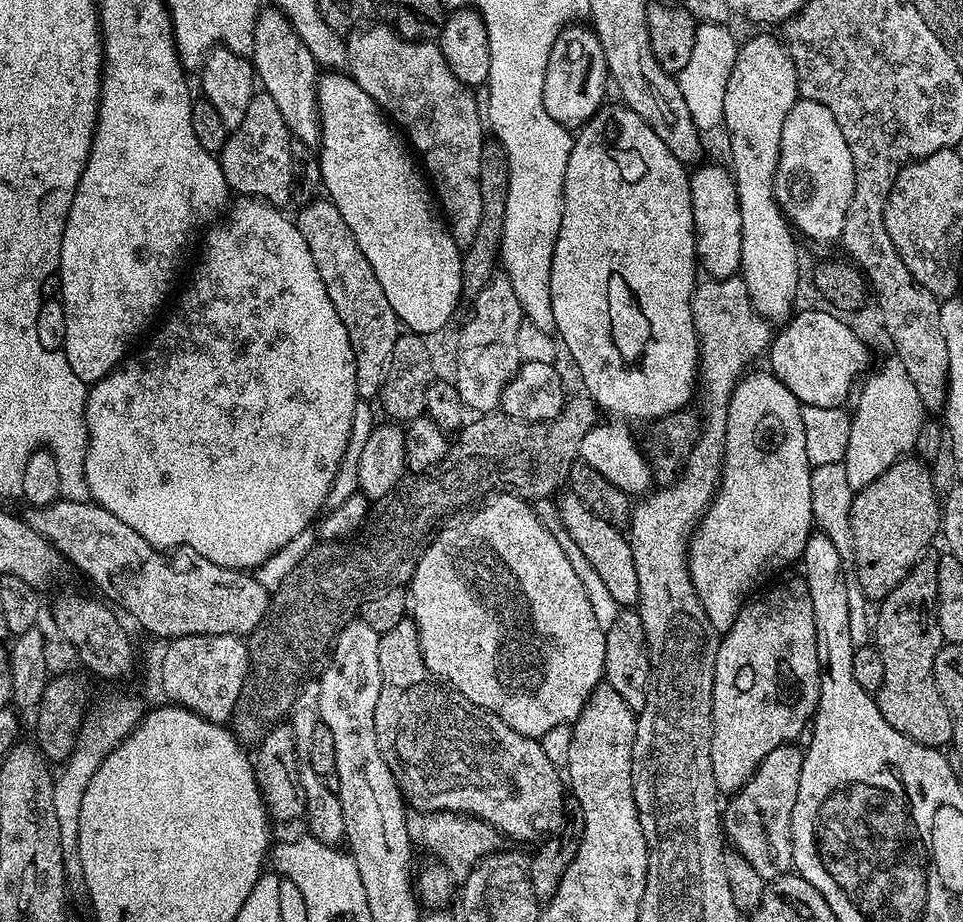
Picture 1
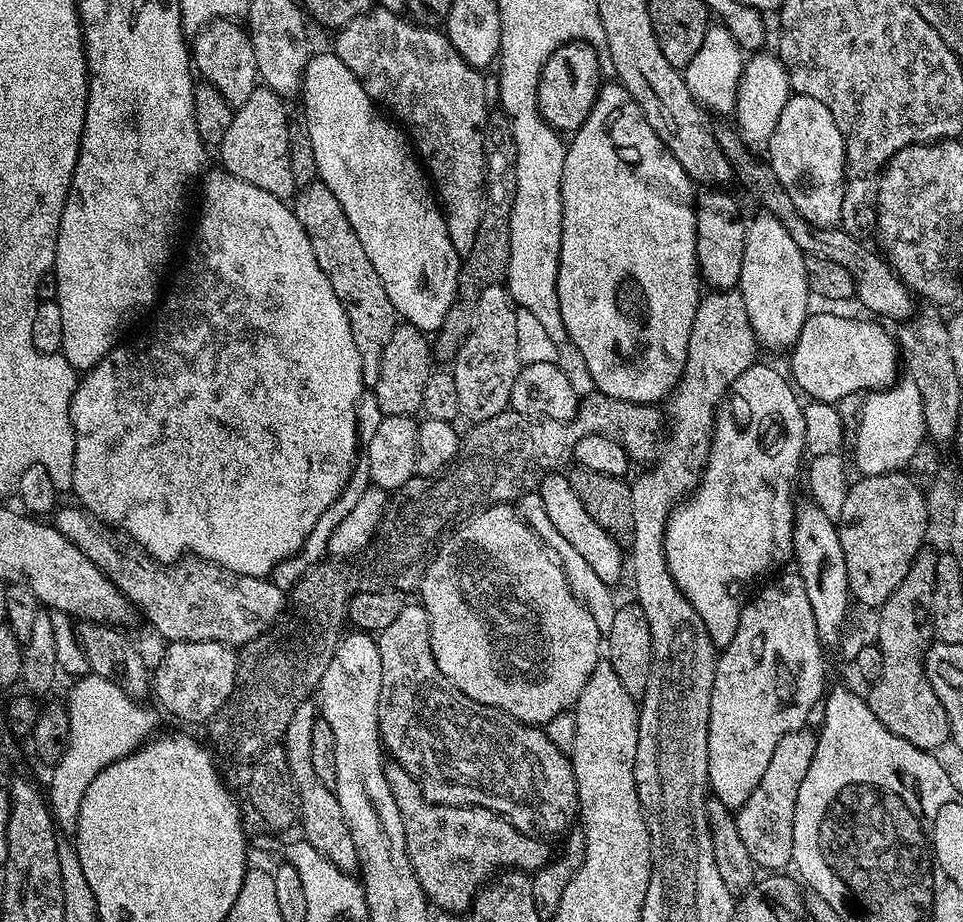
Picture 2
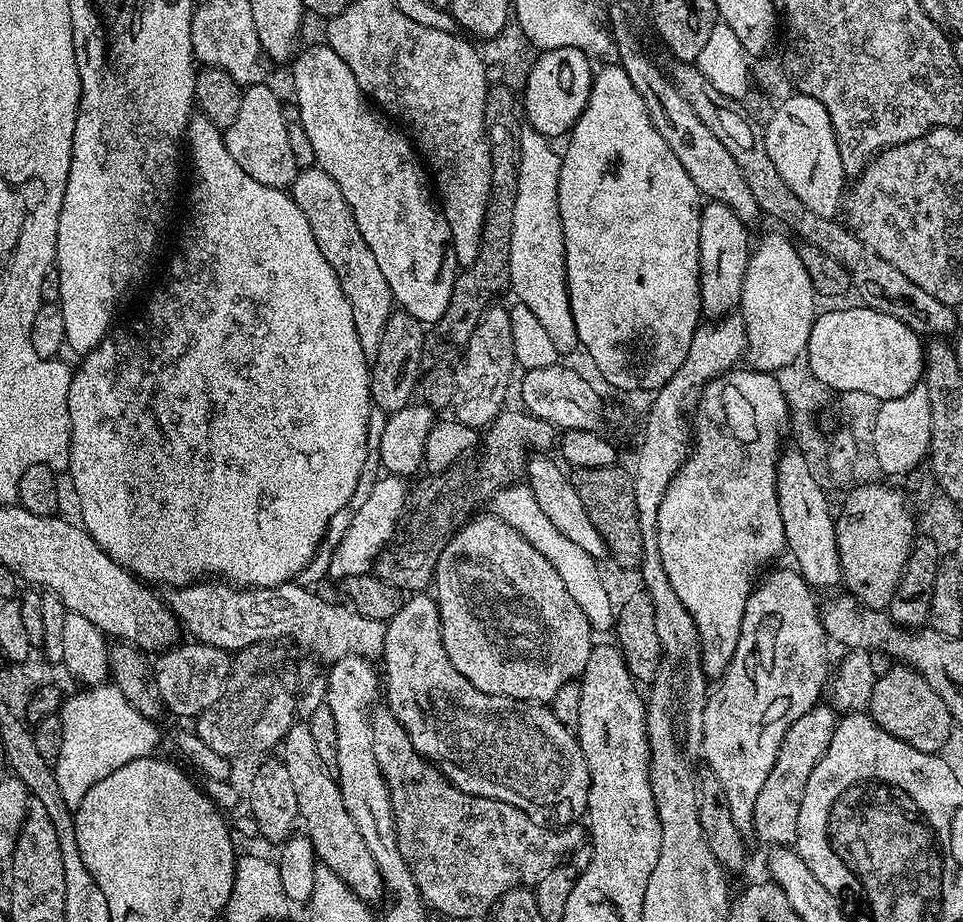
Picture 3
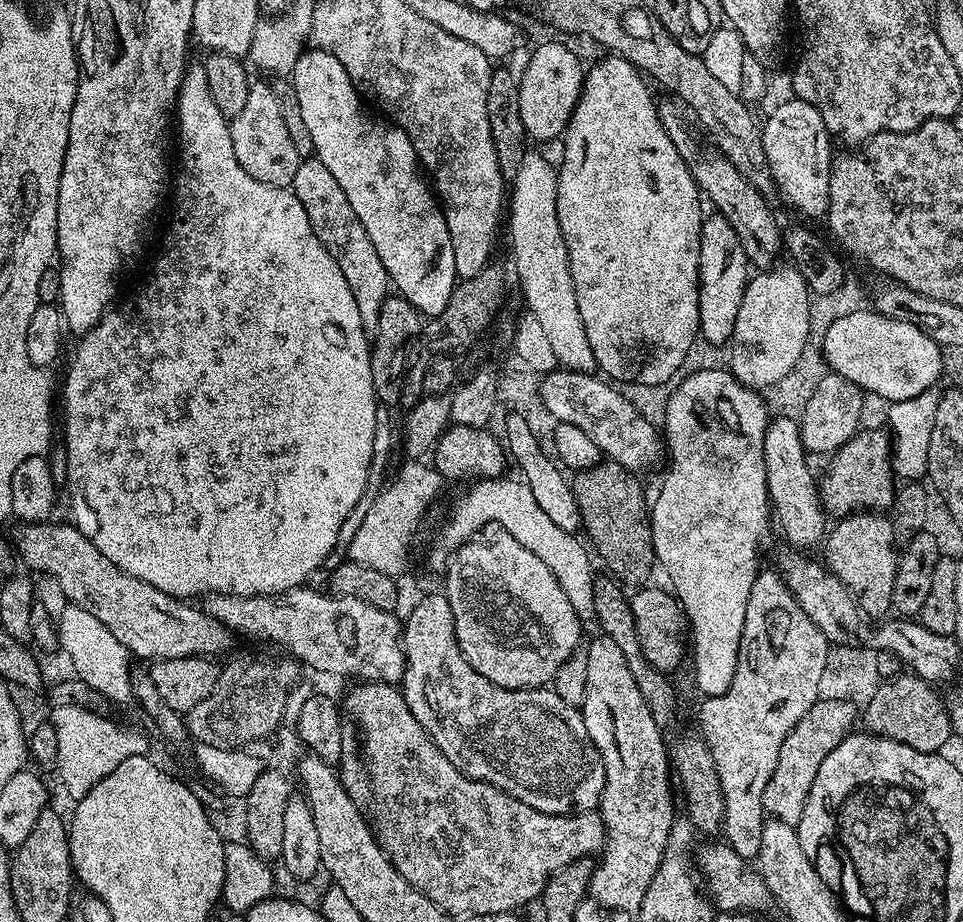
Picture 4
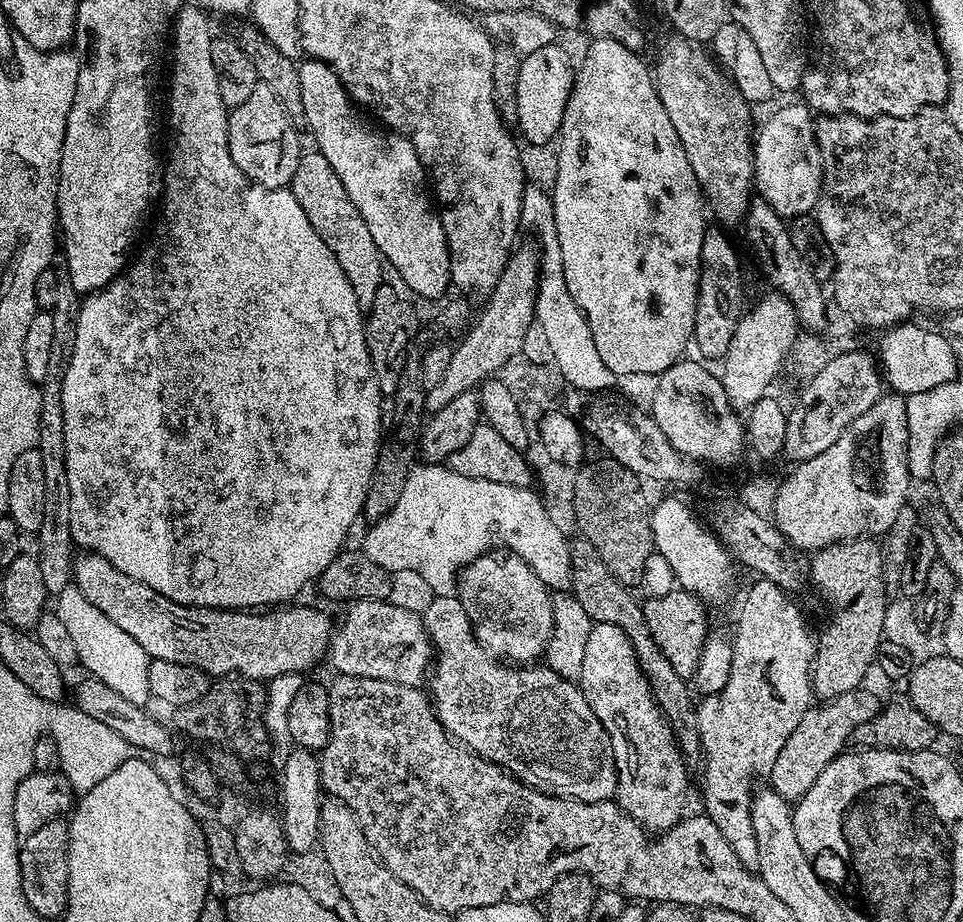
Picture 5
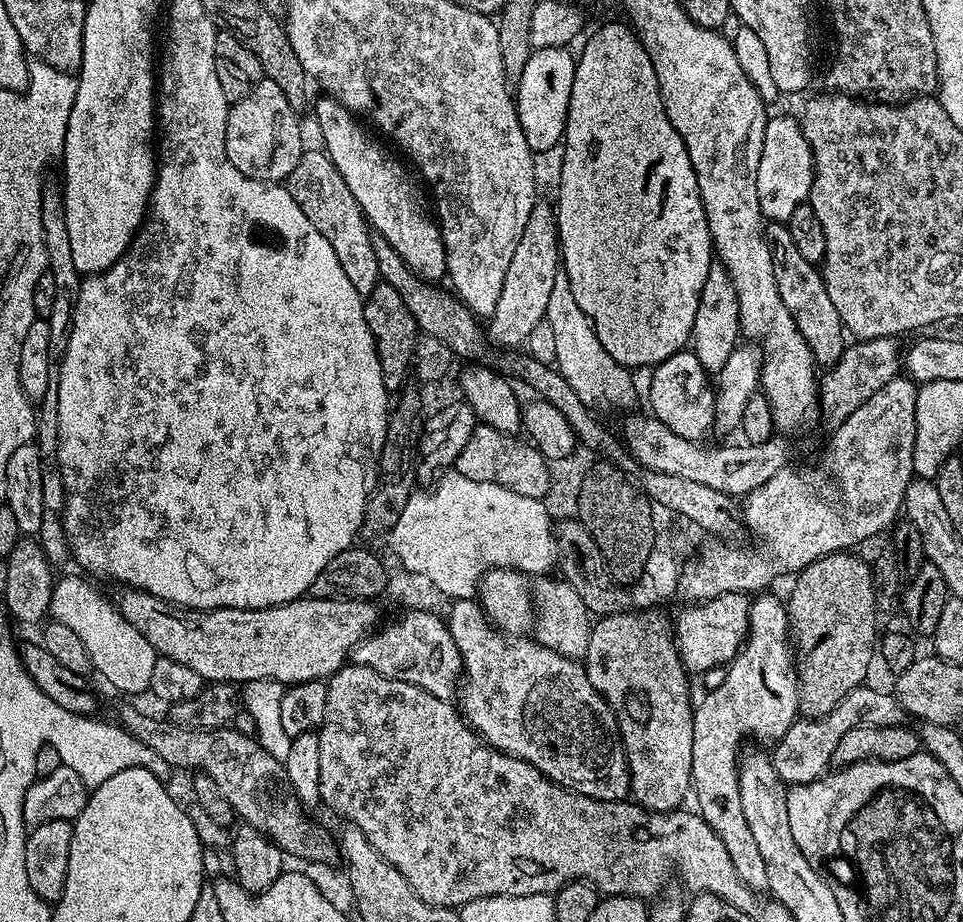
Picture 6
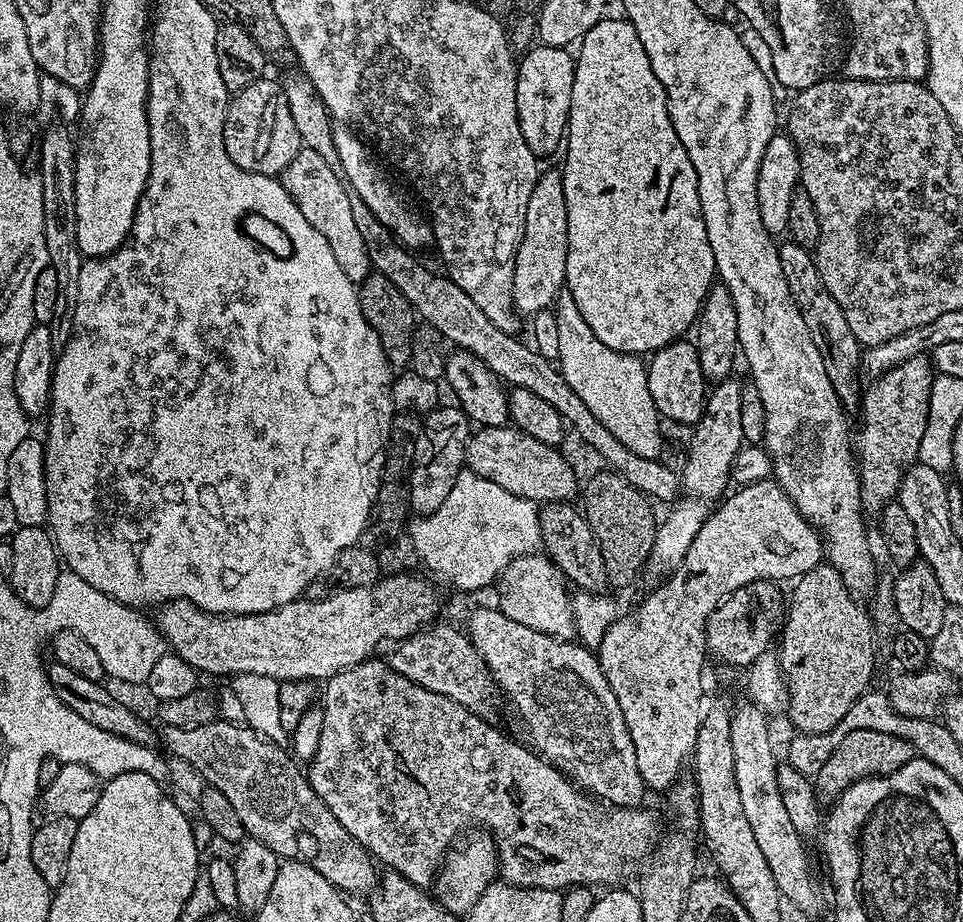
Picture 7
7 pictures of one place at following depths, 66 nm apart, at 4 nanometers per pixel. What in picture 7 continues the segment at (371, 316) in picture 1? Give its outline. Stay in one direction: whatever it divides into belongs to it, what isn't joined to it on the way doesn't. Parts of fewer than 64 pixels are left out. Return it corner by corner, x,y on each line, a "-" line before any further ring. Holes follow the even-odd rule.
301,147
294,162
286,166
278,179
286,194
290,194
294,206
302,210
306,222
310,222
310,226
314,226
314,230
326,238
326,243
330,245
338,267
346,273
346,278
358,286
373,270
370,254
366,254
366,242
362,242
362,233
354,223
354,214
350,211
350,189
347,183
341,176
334,174
334,170
330,170
330,165
319,154
314,154
314,150
305,147

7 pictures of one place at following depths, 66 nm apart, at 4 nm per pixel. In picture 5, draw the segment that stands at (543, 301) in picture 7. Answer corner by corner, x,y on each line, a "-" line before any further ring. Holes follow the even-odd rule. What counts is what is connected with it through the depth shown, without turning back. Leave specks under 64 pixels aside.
521,243
508,259
508,265
502,270
498,282
493,286
487,297
488,305
480,312
480,317
475,317
474,323
463,333
464,341
453,347
450,367
446,374
436,384
431,385
424,393
424,411
431,414
442,410
442,406
454,402
458,394
479,389
485,380
495,377
504,362
509,361
522,350
522,338
526,338
526,330
536,323
536,295
540,289
540,261
541,253
535,247

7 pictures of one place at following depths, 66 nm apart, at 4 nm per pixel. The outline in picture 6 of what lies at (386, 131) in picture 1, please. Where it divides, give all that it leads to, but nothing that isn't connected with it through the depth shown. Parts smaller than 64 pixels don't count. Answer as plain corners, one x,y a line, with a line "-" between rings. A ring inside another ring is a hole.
323,99
316,104
316,124
320,127
321,138
324,139
323,151
334,162
338,174
342,174
346,186
350,186
350,194
354,194
358,206
364,211
365,221
370,225
371,231
386,238
386,242
394,246
402,262
421,280
443,281
448,270
446,250
440,225
430,211
421,181
395,151
387,152
379,144
381,141
352,111
343,108
336,100

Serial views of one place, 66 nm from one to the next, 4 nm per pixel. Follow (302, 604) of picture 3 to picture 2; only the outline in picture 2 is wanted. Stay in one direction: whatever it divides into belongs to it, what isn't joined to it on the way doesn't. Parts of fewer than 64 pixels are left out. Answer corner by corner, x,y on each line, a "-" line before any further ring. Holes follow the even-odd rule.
79,506
57,507
54,512
54,523
61,534
70,538
70,542
74,542
74,546
78,546
78,550
82,550
82,554
86,554
90,562
94,562
94,566
98,566
111,578
116,588
141,612
142,616
146,616
153,628
166,638
165,641
210,641
222,642
229,646
243,646
252,640
259,640
263,632
268,631
283,617
280,615
284,612
286,596
271,579
240,576
236,572
226,570
220,564
212,564
194,555
182,558
173,565
158,563
157,560
146,555
144,549
136,547
131,542
119,544
115,540
117,537
109,534
105,525
101,524
93,513
86,512

